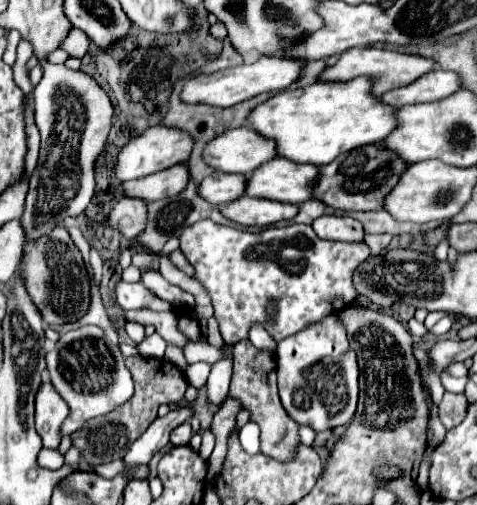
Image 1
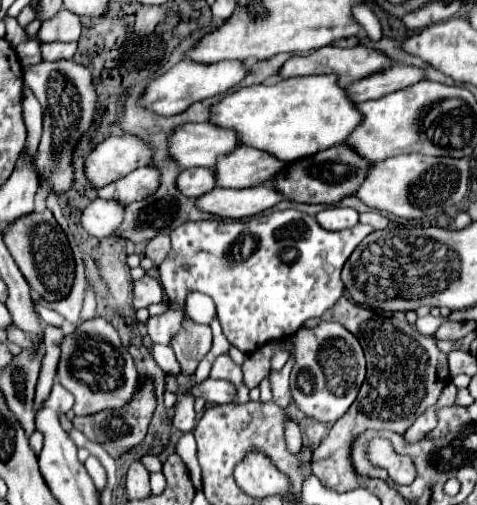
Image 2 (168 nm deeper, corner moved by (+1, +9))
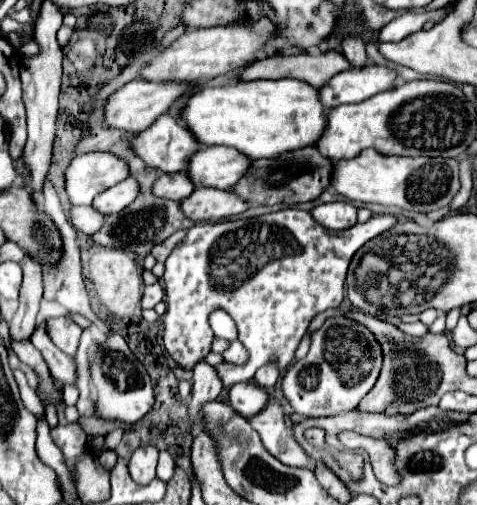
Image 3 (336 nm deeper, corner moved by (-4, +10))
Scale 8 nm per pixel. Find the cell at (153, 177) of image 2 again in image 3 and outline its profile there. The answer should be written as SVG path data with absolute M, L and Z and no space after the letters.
M126 177L126 181L120 181L118 185L96 195L92 207L102 215L112 215L128 207L134 199L136 199L136 181L132 181L132 177Z

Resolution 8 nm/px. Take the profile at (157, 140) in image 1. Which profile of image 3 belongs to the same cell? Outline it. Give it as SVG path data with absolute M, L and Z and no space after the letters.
M86 153L72 159L64 173L64 187L72 205L92 205L92 199L128 177L128 167L110 153Z

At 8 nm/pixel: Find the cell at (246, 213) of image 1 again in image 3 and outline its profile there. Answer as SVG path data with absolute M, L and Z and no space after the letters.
M194 189L192 195L180 201L182 213L196 223L232 217L232 215L246 211L248 207L250 205L236 201L232 193L222 191L222 189Z

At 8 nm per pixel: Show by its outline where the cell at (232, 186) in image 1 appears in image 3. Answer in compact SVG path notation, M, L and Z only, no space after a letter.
M162 173L152 187L152 195L160 197L160 199L172 199L172 201L180 201L184 199L188 193L192 193L194 185L188 185L188 181L184 181L184 173Z

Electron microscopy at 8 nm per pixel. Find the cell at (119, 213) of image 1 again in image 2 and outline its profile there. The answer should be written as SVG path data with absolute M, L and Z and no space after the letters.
M95 198L83 212L81 224L83 228L97 238L111 236L125 218L125 206L119 200L103 200Z

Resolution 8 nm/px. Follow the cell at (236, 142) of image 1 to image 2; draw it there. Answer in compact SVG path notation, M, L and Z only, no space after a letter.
M203 122L203 124L183 124L175 128L175 132L169 136L169 152L173 158L183 166L183 168L195 168L195 166L205 166L211 168L217 164L217 160L225 154L231 154L235 148L239 148L239 134L229 128L219 128L213 122Z

